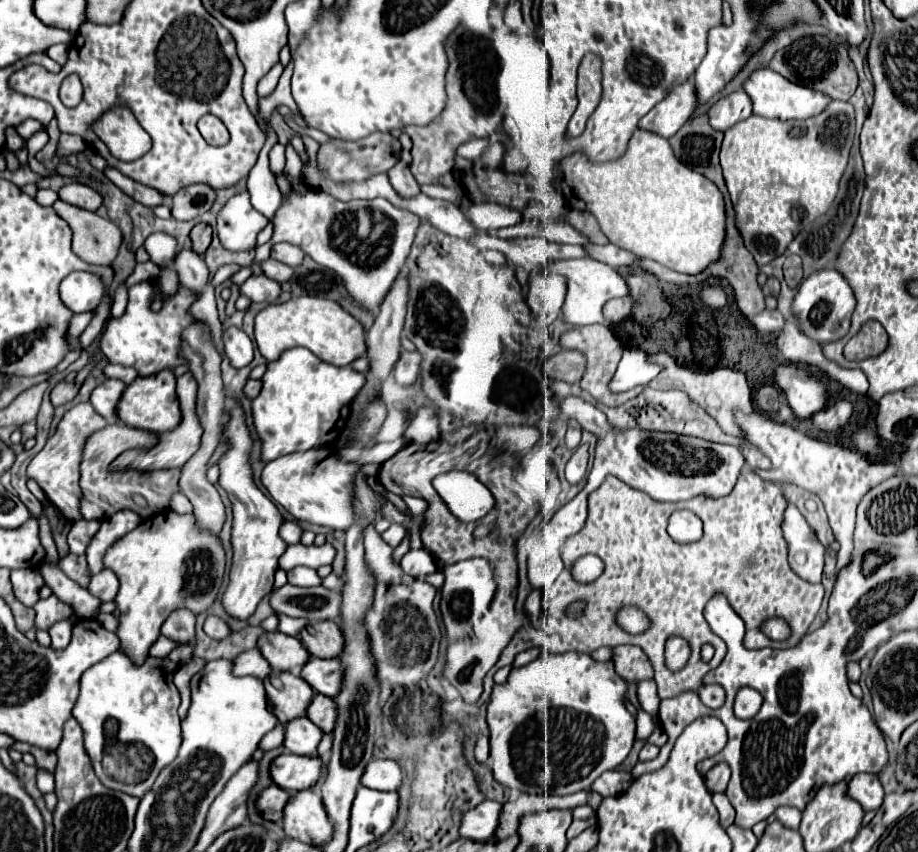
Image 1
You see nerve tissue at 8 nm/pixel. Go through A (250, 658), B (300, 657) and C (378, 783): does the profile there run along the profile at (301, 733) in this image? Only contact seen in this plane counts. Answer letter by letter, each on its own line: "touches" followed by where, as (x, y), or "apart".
A: apart
B: apart
C: apart

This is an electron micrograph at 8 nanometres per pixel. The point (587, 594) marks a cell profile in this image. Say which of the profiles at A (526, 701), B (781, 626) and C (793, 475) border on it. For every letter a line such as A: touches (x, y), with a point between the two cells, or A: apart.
A: touches (567, 652)
B: touches (774, 639)
C: touches (775, 482)

